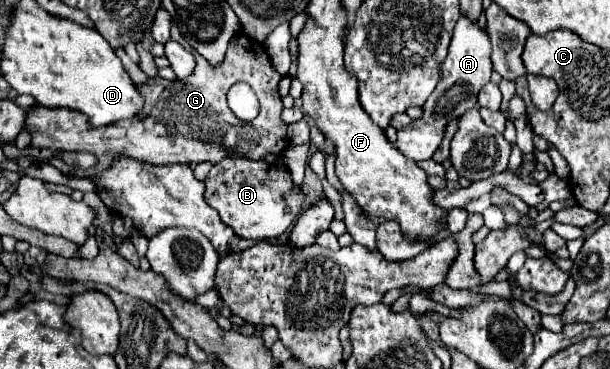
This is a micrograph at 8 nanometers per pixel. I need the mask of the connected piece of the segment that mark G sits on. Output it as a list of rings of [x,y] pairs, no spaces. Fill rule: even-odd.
[[[236,35],[232,37],[232,43],[228,43],[226,57],[222,63],[218,63],[218,67],[212,67],[204,57],[196,57],[196,71],[188,79],[166,81],[154,77],[146,85],[140,85],[138,89],[146,99],[140,119],[92,129],[88,125],[88,117],[84,117],[80,111],[48,109],[42,105],[30,107],[26,111],[26,129],[32,135],[30,147],[42,147],[50,151],[88,151],[98,157],[98,165],[94,167],[96,173],[102,173],[118,157],[128,157],[150,165],[196,165],[202,161],[218,163],[226,157],[264,159],[266,153],[280,155],[288,147],[286,125],[280,119],[280,79],[282,75],[272,67],[264,45],[248,39],[248,35]],[[236,81],[246,81],[258,95],[260,115],[252,123],[236,119],[226,103],[226,91]]]

